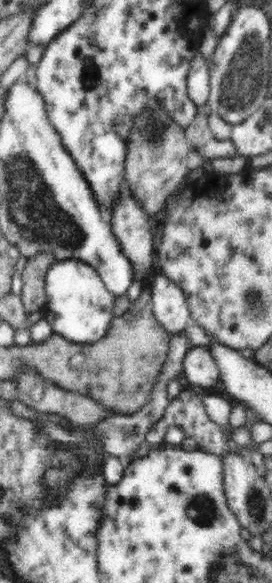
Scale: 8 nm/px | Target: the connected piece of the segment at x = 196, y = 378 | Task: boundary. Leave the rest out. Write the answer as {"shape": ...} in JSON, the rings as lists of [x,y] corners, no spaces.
{"shape":[[[196,346],[188,350],[183,360],[183,373],[195,389],[219,386],[220,373],[215,357],[204,347]]]}

